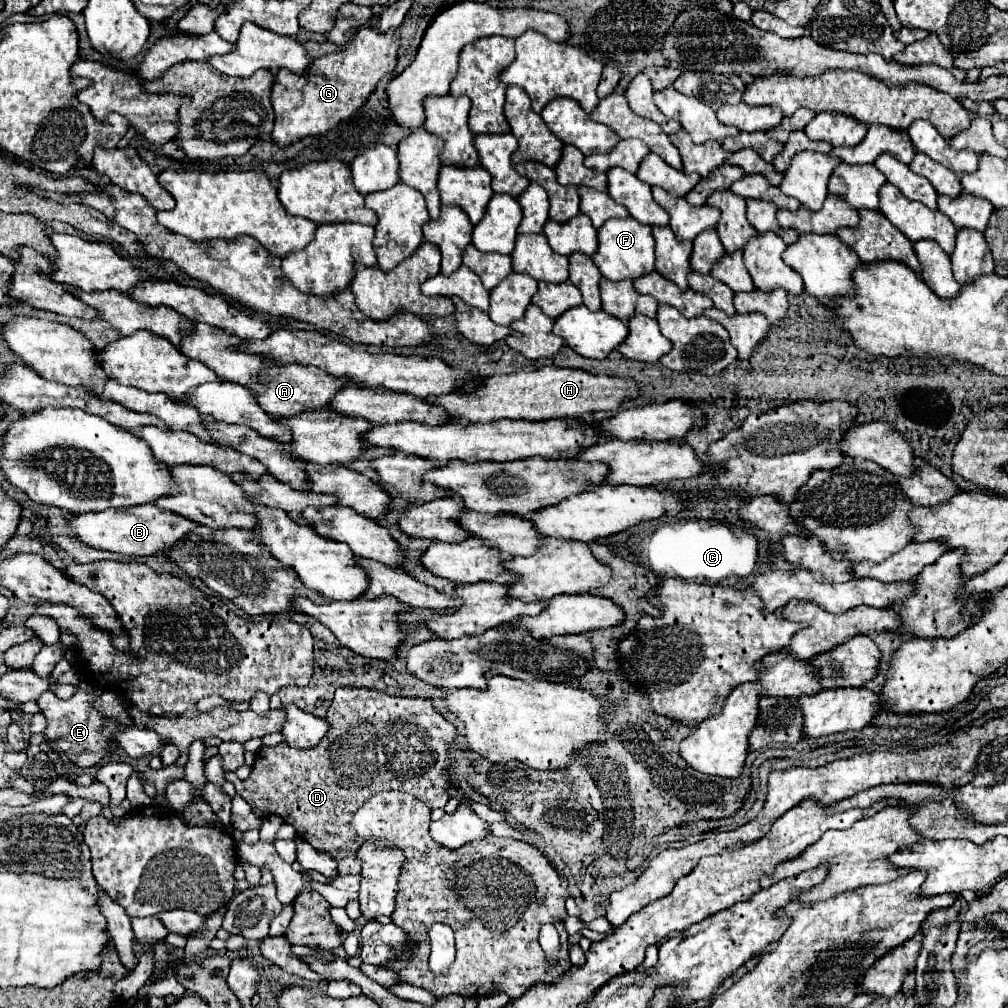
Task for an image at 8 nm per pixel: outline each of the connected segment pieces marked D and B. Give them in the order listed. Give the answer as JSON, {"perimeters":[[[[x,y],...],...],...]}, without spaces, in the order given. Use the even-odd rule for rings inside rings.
{"perimeters":[[[[338,688],[326,714],[326,722],[330,724],[330,730],[314,748],[296,750],[286,742],[280,742],[278,746],[262,746],[256,754],[252,774],[246,780],[238,780],[238,776],[232,772],[226,772],[226,780],[236,786],[236,794],[240,794],[250,806],[258,806],[264,812],[276,814],[284,822],[292,824],[298,838],[312,844],[314,850],[330,854],[334,860],[344,858],[338,864],[340,876],[358,874],[360,862],[350,856],[362,844],[352,828],[352,816],[356,810],[380,790],[408,792],[430,808],[444,808],[448,802],[446,788],[450,788],[450,762],[446,752],[448,744],[456,736],[456,730],[440,716],[428,698],[400,698],[362,688]]],[[[140,504],[128,508],[110,508],[102,512],[84,512],[68,516],[68,528],[72,536],[86,546],[96,550],[120,552],[126,556],[150,556],[158,554],[164,548],[170,548],[174,542],[186,538],[194,530],[196,522],[190,522],[178,514],[156,508],[154,504]]]]}

